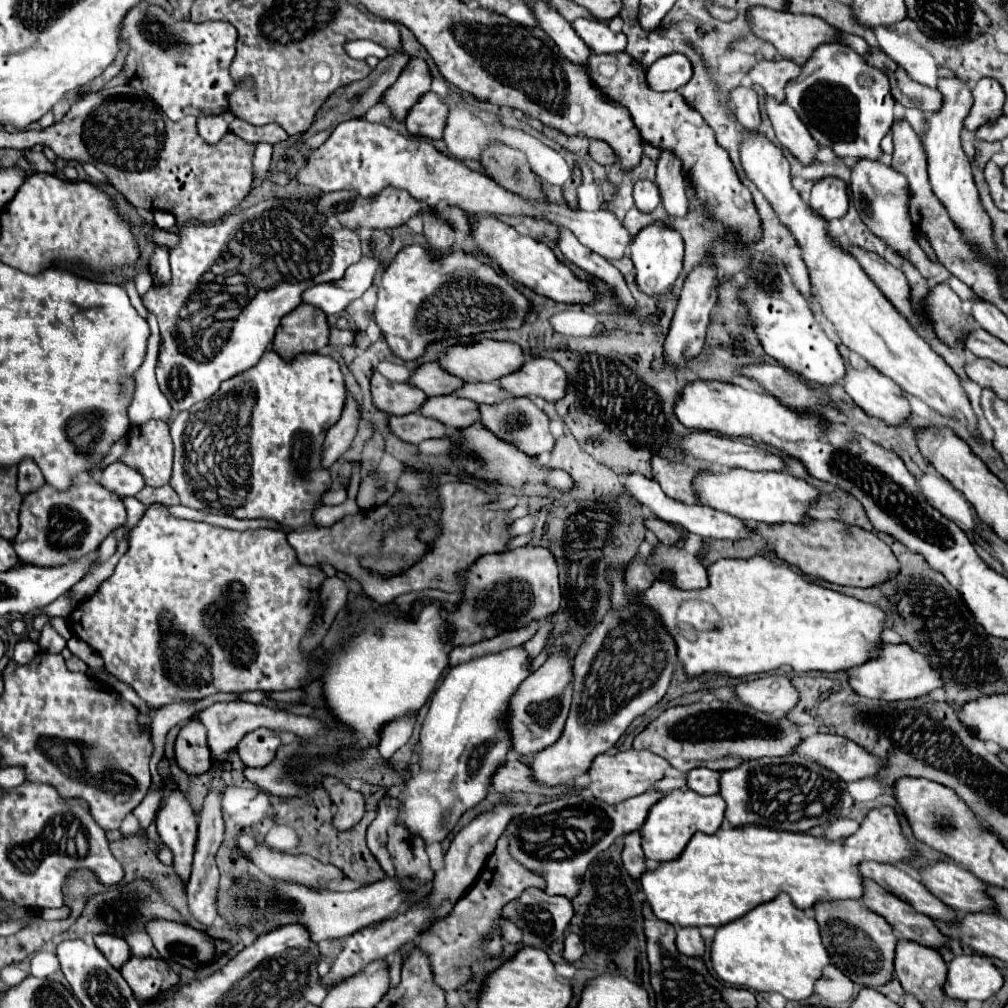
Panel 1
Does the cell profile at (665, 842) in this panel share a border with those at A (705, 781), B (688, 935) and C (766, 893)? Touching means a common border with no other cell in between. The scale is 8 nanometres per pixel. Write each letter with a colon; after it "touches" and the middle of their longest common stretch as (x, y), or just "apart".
A: touches (700, 793)
B: apart
C: touches (687, 844)

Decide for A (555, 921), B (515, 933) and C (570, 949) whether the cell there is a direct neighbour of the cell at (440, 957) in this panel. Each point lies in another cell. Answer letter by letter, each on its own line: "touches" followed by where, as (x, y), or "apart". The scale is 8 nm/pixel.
A: touches (519, 896)
B: touches (501, 930)
C: apart

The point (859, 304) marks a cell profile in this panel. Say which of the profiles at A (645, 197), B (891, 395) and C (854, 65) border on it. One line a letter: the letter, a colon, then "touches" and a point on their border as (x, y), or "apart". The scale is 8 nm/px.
A: apart
B: touches (888, 377)
C: apart

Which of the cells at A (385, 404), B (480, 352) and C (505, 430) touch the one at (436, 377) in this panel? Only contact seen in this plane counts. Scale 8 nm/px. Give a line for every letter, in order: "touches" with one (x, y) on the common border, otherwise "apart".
A: touches (419, 388)
B: touches (451, 373)
C: apart

